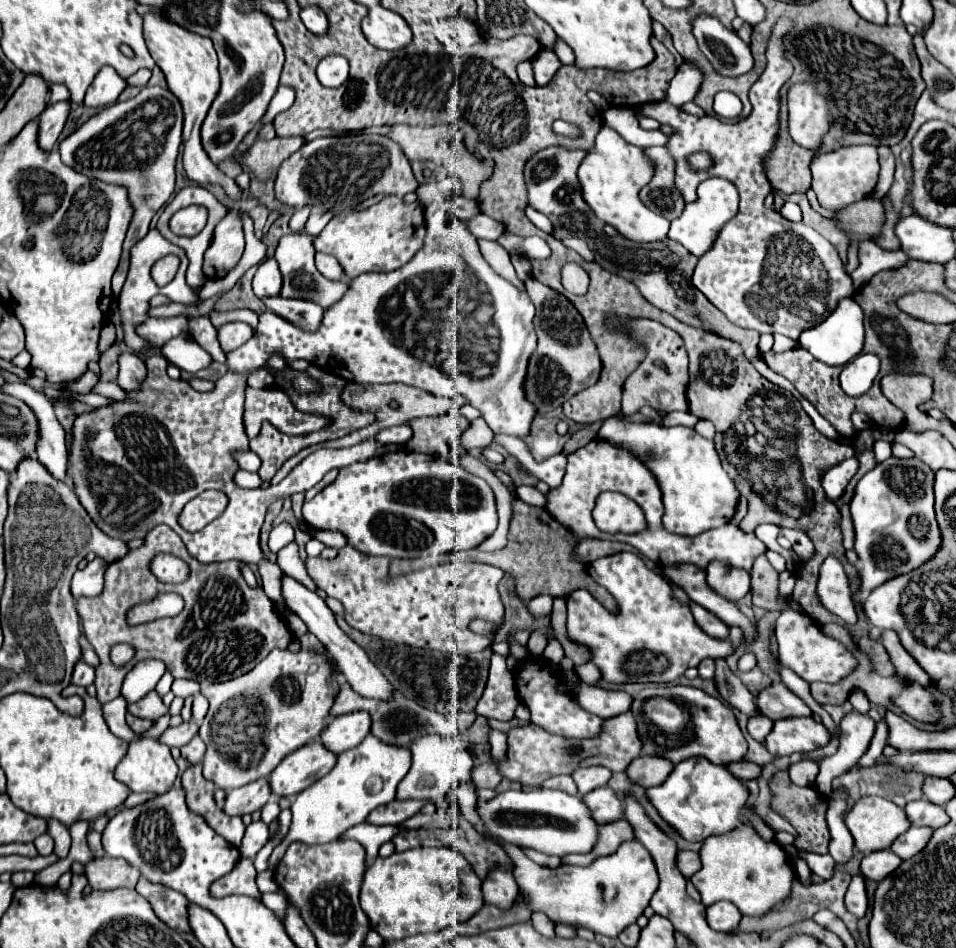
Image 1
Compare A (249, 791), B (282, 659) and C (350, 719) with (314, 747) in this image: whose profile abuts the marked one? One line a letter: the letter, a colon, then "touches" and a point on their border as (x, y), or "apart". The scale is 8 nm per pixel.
A: touches (270, 786)
B: touches (290, 754)
C: touches (327, 747)

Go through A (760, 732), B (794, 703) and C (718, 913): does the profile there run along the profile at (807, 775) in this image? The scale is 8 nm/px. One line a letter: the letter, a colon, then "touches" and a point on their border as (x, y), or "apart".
A: apart
B: apart
C: apart

